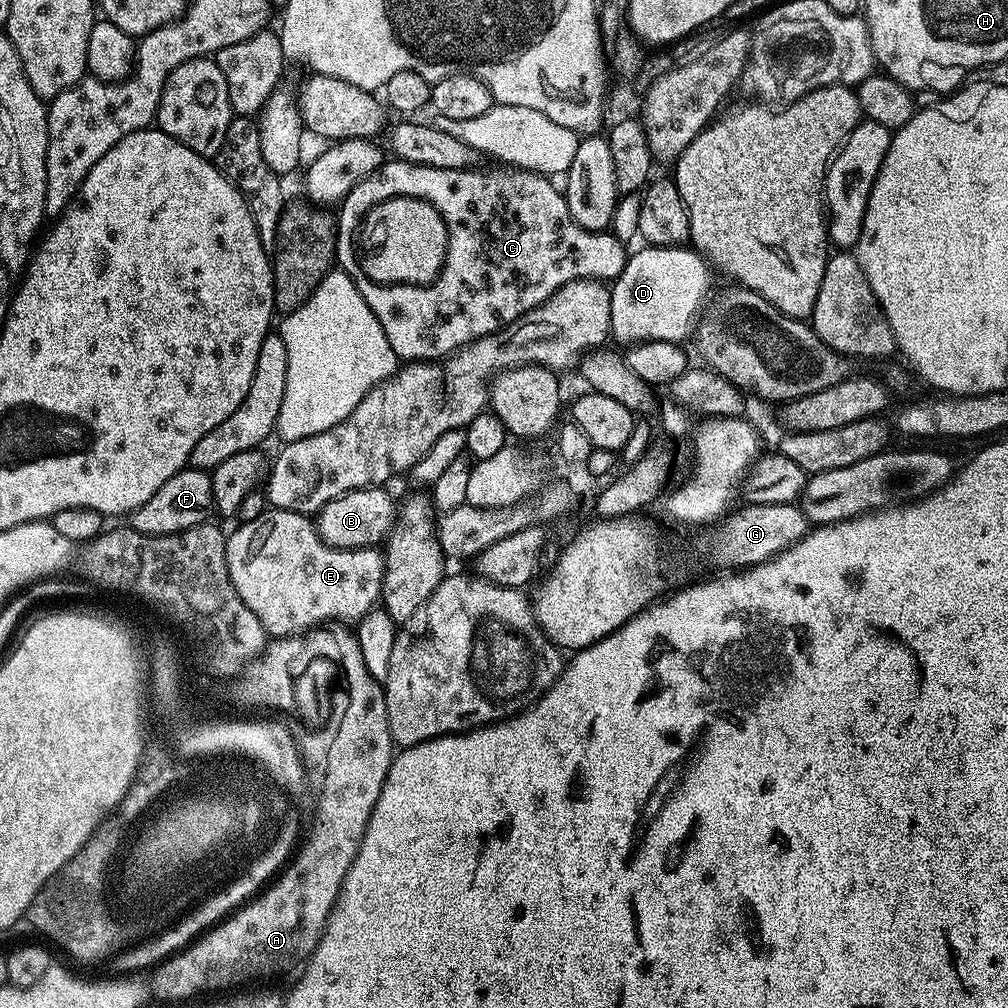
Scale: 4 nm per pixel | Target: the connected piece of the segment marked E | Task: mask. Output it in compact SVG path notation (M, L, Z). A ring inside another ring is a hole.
M269 507L261 516L254 518L254 522L240 524L233 532L229 531L224 545L230 582L234 582L238 598L242 598L242 602L254 610L254 615L258 622L262 622L269 637L298 634L335 618L344 622L359 622L381 599L380 587L384 584L383 555L372 546L329 548L321 542L313 521L303 512Z

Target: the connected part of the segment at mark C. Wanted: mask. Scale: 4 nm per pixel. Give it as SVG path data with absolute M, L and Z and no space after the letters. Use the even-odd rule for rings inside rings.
M399 158L385 159L384 165L354 185L339 201L336 216L336 264L358 286L358 294L366 298L366 306L374 310L374 318L386 334L386 342L394 354L404 362L436 362L451 356L462 346L483 336L490 336L515 325L521 318L537 311L566 282L589 278L615 281L622 274L630 252L626 244L611 231L587 232L574 222L563 191L552 185L553 181L529 170L508 172L480 172L442 170L434 166L422 166ZM409 196L430 204L447 221L448 246L444 262L435 280L428 284L381 284L368 279L358 255L358 233L365 216L372 208L394 199Z

